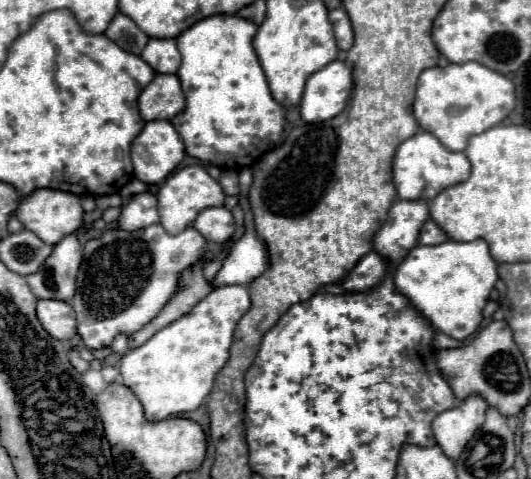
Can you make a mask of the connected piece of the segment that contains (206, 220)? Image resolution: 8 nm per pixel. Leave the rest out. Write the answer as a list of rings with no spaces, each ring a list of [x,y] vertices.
[[[225,207],[203,209],[193,221],[193,227],[207,239],[207,243],[223,243],[235,233],[233,215]]]

